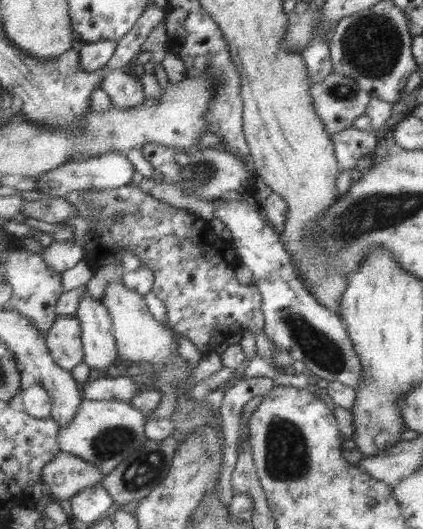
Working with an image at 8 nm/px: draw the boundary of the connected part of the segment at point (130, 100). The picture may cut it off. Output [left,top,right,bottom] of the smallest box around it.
[101,69,147,108]

